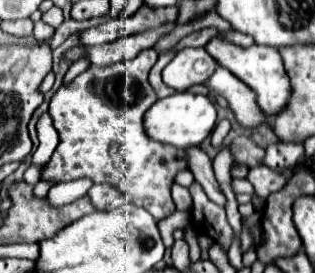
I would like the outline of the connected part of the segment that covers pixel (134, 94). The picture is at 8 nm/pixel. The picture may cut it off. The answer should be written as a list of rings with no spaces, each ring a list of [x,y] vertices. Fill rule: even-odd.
[[[145,49],[133,61],[121,61],[109,67],[89,67],[71,83],[57,89],[49,103],[49,115],[53,119],[53,127],[57,129],[59,145],[55,147],[49,163],[41,171],[43,181],[51,181],[57,185],[63,181],[87,177],[93,183],[109,183],[117,187],[123,195],[129,195],[133,205],[145,207],[157,221],[169,217],[175,211],[175,203],[171,199],[171,185],[175,183],[175,175],[179,171],[189,169],[187,155],[183,149],[151,141],[143,129],[143,115],[157,101],[157,95],[147,79],[155,61],[157,53],[153,49]]]

